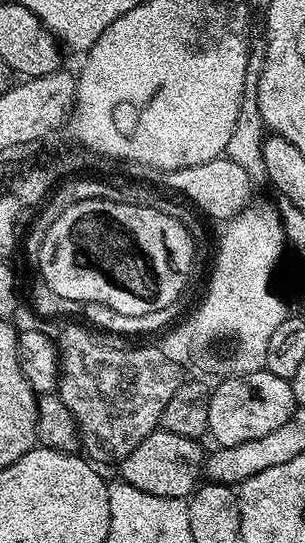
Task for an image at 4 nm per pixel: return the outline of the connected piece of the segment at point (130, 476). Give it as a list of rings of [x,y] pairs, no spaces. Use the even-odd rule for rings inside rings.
[[[162,428],[154,430],[118,463],[118,477],[141,492],[149,492],[149,496],[186,500],[195,493],[205,474],[205,450],[199,446],[202,445],[196,439],[173,436],[173,432]]]

